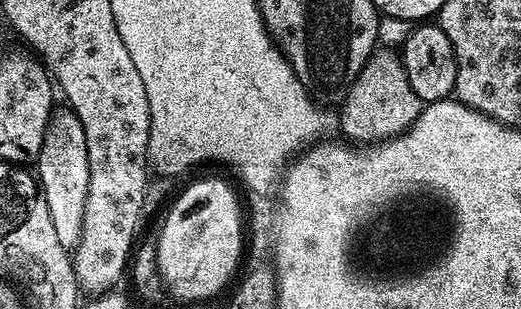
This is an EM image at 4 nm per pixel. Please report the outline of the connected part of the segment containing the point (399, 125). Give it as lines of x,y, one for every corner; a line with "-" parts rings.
377,49
363,65
344,103
340,104
341,131
349,138
346,140
354,144
377,145
408,131
419,117
422,106
421,99
407,81
402,56
393,49

